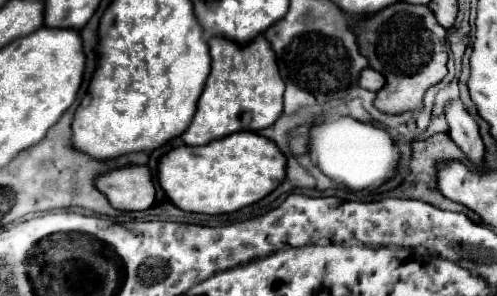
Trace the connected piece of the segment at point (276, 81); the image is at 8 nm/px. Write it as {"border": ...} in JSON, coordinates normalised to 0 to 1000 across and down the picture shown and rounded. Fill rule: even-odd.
{"border":[[[517,118],[501,145],[477,152],[465,132],[421,125],[425,166],[425,247],[416,260],[408,321],[396,348],[396,382],[384,422],[368,443],[364,470],[372,490],[416,490],[421,476],[457,463],[477,443],[521,443],[549,422],[569,375],[569,307],[573,280],[561,253],[553,172],[545,166],[533,118]],[[489,382],[505,382],[505,416],[493,429],[485,409]]]}

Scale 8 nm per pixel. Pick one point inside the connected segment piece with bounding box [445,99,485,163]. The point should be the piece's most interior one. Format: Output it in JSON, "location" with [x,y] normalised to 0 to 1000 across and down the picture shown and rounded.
{"location":[934,443]}

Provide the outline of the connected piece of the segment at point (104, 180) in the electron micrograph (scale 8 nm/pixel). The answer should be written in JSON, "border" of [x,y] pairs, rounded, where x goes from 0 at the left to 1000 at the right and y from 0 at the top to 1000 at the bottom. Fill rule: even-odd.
{"border":[[[252,557],[191,598],[191,632],[231,706],[288,713],[312,679],[312,632],[292,557]]]}

